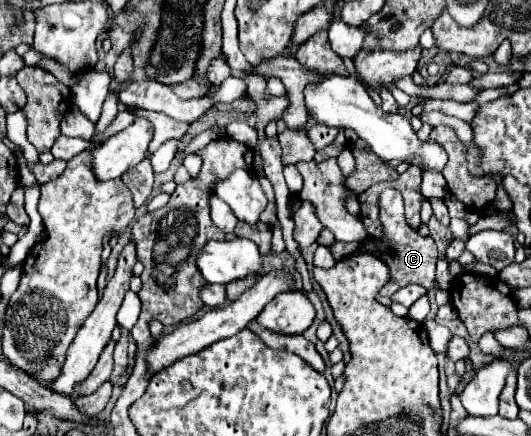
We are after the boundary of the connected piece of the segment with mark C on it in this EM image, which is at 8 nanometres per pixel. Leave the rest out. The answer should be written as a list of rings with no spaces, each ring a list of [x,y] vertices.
[[[386,188],[384,192],[380,192],[378,196],[378,206],[380,206],[380,224],[382,224],[382,236],[378,238],[380,242],[390,242],[390,250],[392,256],[390,260],[386,260],[388,268],[390,268],[390,280],[388,284],[380,290],[382,296],[392,296],[398,288],[406,286],[406,284],[420,284],[424,286],[428,292],[434,288],[434,270],[436,270],[436,260],[438,260],[438,250],[436,244],[430,236],[422,238],[418,232],[414,232],[406,220],[404,220],[404,202],[398,190]]]

